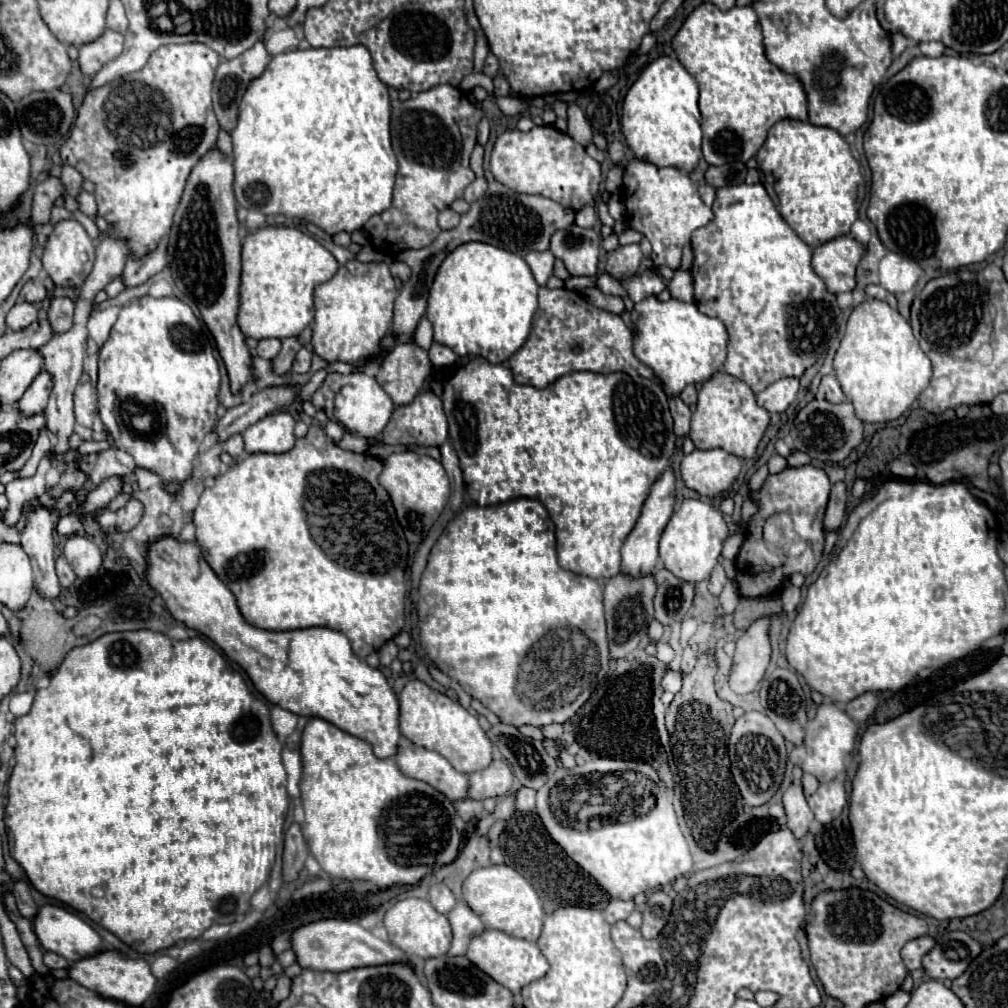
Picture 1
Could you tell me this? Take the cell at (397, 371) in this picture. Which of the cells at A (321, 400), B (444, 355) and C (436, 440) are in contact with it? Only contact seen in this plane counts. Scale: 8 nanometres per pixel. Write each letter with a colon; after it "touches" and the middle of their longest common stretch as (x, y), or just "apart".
A: touches (384, 389)
B: touches (430, 359)
C: touches (411, 401)

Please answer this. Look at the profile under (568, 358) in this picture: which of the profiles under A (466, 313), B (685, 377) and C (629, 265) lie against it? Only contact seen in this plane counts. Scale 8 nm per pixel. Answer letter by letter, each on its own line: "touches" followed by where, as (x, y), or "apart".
A: touches (531, 327)
B: touches (640, 359)
C: apart

